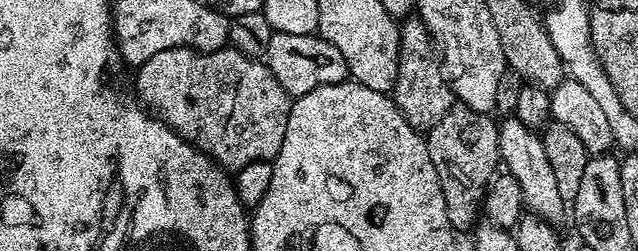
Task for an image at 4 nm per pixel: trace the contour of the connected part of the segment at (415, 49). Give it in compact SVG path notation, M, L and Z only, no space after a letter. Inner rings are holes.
M416 17L409 18L405 23L408 24L400 27L400 60L390 98L415 131L426 133L431 127L438 125L442 117L446 117L446 113L454 105L454 100L448 83L440 73L439 62L433 58L434 44L423 23Z

